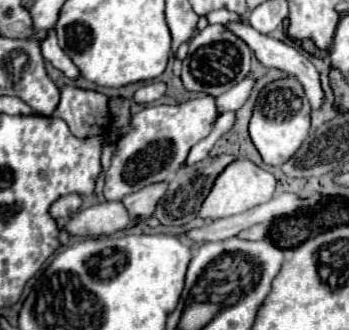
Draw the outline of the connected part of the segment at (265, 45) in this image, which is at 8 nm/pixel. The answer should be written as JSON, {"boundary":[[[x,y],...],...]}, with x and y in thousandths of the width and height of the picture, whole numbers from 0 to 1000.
{"boundary":[[[705,64],[693,70],[653,70],[648,76],[665,100],[682,100],[682,112],[693,112],[716,148],[734,161],[734,179],[756,197],[756,203],[791,203],[802,209],[814,227],[837,227],[848,233],[865,264],[871,282],[894,318],[894,330],[917,330],[928,312],[928,276],[917,258],[917,221],[905,215],[905,203],[842,142],[779,118],[768,106],[745,106],[722,76],[711,76]]]}

